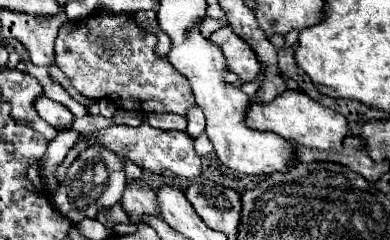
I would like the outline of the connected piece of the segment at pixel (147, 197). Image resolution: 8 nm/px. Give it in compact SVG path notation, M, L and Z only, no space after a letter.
M144 180L126 184L122 206L134 224L142 224L144 216L162 216L158 208L156 192Z

